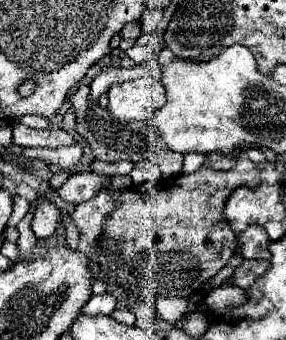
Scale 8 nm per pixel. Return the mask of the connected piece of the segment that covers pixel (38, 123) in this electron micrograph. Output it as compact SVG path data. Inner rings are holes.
M26 115L26 117L20 117L18 123L24 123L24 125L34 127L34 129L48 129L48 127L50 127L50 121L44 119L44 117L38 117L38 115Z

